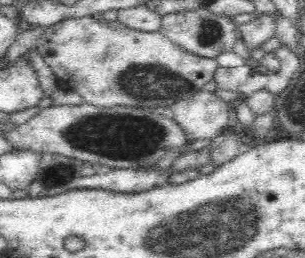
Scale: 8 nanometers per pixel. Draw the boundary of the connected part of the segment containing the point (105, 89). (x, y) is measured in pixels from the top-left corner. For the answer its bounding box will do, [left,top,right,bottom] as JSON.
[36,16,219,108]

